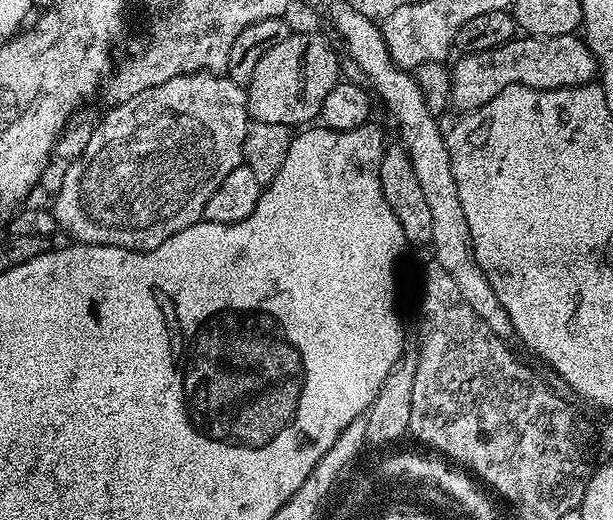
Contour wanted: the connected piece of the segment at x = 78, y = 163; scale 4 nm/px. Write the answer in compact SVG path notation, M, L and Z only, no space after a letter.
M197 71L191 75L172 77L172 81L164 81L164 85L144 89L140 93L136 93L136 97L111 106L109 110L106 120L95 126L92 137L88 141L88 149L84 149L82 156L70 164L68 173L64 173L64 185L60 185L58 192L52 196L54 220L57 221L63 232L66 230L74 238L71 240L78 243L123 247L129 251L151 251L156 249L156 245L164 245L164 241L168 241L168 237L199 222L204 213L204 205L208 203L208 197L212 197L212 193L216 193L220 181L224 181L224 177L228 177L228 173L232 173L232 169L243 166L244 133L248 124L252 122L250 115L246 112L246 93L243 84L235 83L225 74Z

